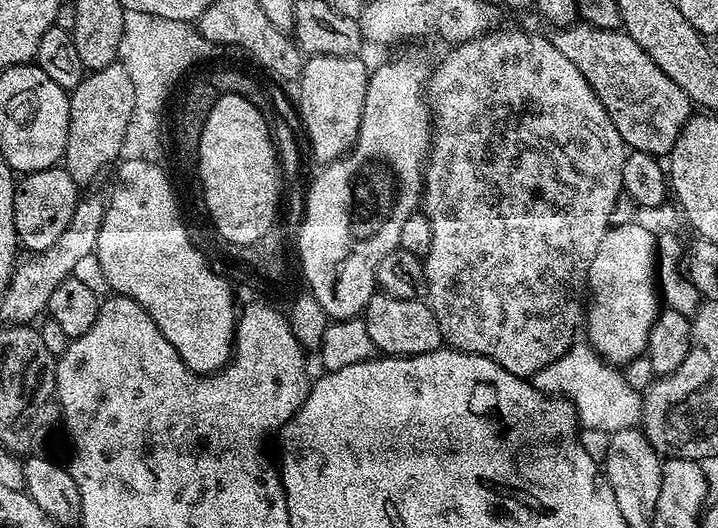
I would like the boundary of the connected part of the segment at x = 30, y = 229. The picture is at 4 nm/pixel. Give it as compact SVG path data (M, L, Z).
M63 166L29 172L19 177L14 194L14 226L16 239L35 254L54 246L70 226L78 199L78 185Z

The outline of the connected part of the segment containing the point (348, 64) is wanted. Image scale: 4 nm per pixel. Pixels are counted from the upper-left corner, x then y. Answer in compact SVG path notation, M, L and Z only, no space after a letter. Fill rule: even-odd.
M322 54L308 56L303 61L298 87L300 87L300 106L298 113L303 124L302 132L312 143L312 156L321 165L339 160L345 152L352 149L358 138L362 122L362 106L366 102L369 65L360 61L359 55L335 56Z

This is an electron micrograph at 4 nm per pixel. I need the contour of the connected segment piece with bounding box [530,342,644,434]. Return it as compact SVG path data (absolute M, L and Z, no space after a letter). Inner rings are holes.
M587 342L572 345L562 358L550 362L530 378L539 392L568 400L576 411L576 419L588 428L597 428L603 434L621 432L637 427L644 418L644 402L641 393L626 382L623 371L602 359Z

